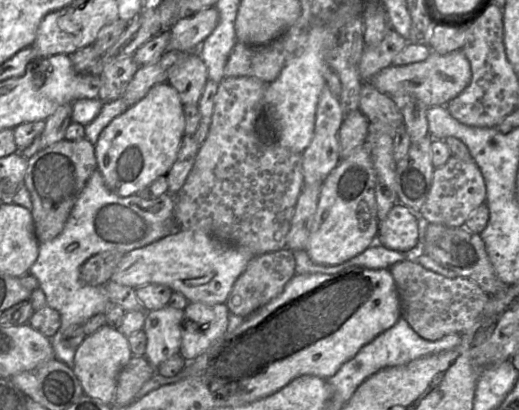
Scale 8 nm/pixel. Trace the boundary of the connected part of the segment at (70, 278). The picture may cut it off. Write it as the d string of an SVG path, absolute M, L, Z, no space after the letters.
M98 169L90 175L82 193L77 199L62 232L54 239L39 244L39 255L29 271L38 281L45 294L47 305L56 309L61 317L61 325L51 338L55 358L73 369L76 350L69 347L64 339L66 331L72 327L83 324L89 317L105 313L110 300L105 293L104 286L91 286L82 282L80 278L81 266L93 255L104 251L116 250L126 254L138 248L145 247L158 241L176 230L175 196L164 193L156 199L143 199L138 194L121 197L109 190L103 176Z

